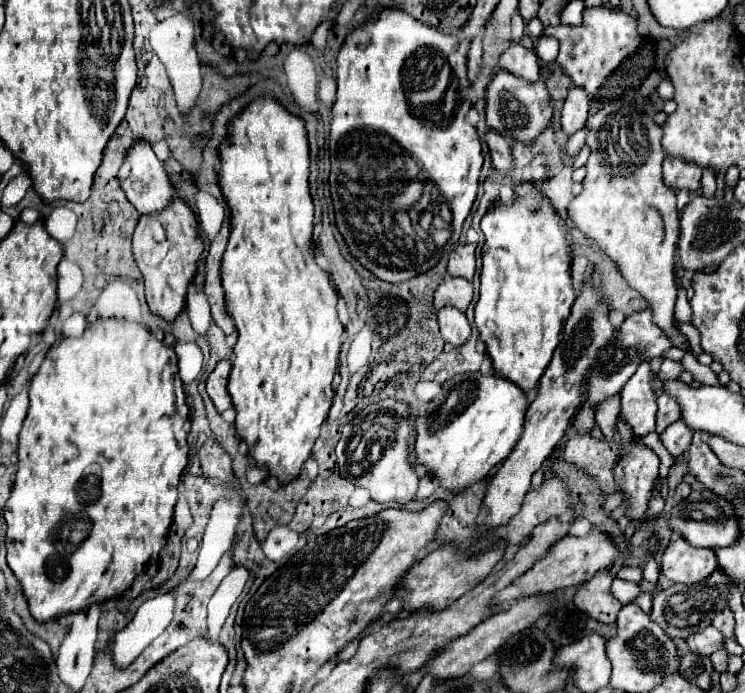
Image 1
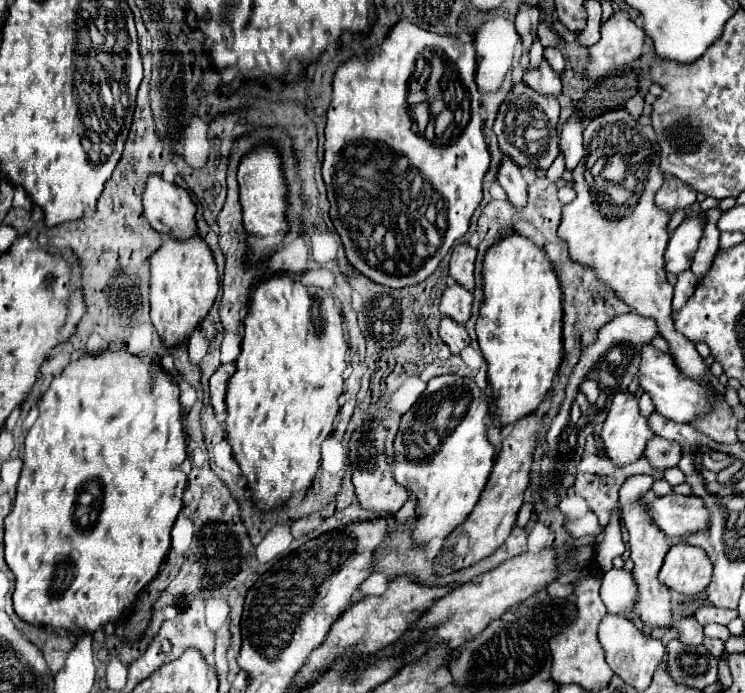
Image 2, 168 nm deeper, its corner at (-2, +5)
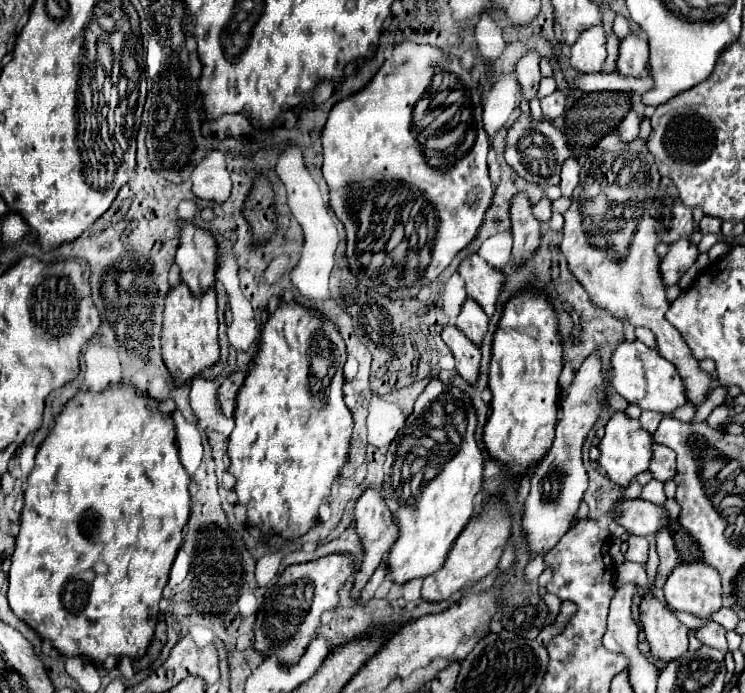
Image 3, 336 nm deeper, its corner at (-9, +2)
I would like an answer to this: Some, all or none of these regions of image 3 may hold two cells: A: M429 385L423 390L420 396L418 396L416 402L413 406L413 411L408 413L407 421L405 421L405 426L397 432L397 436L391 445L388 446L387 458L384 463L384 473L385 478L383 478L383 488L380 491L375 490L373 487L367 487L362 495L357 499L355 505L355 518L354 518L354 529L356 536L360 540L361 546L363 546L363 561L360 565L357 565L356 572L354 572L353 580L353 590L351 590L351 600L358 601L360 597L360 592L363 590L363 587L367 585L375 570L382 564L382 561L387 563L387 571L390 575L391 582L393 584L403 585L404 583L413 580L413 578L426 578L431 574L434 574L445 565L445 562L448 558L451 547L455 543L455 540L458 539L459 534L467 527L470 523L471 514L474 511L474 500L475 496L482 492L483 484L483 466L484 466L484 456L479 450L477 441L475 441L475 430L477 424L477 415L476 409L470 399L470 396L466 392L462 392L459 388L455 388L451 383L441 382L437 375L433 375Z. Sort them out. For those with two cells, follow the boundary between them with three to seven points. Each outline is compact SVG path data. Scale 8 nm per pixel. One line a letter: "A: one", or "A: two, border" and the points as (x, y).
A: two, border (380, 491), (398, 528), (398, 535), (390, 545), (385, 559)

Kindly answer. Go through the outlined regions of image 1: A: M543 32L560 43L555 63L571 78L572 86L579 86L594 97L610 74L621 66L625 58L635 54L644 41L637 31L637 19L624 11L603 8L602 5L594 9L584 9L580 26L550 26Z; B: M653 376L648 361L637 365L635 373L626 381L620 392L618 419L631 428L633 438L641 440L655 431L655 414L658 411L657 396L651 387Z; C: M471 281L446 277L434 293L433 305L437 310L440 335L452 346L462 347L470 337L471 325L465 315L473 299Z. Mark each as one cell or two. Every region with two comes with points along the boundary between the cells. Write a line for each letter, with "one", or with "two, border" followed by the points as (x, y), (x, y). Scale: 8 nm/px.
A: one
B: one
C: two, border (437, 311), (442, 306), (449, 305), (464, 313)

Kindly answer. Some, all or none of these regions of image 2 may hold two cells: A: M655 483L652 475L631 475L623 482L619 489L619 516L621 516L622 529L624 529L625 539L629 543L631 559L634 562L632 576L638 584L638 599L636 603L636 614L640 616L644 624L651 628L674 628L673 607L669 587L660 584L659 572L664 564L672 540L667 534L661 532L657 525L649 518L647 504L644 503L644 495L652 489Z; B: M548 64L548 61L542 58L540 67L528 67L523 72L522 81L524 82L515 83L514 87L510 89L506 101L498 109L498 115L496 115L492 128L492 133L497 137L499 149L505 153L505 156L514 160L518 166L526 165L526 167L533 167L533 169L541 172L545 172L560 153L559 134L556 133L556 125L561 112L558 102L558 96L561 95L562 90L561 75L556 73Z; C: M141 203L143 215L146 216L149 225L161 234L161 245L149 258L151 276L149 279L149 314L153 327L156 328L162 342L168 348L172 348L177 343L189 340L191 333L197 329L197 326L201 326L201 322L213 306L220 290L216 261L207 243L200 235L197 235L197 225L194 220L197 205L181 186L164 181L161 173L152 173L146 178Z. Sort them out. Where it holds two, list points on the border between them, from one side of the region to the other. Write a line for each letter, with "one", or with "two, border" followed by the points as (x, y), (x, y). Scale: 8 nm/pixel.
A: one
B: two, border (523, 83), (525, 82), (537, 92), (557, 96)
C: two, border (161, 234), (166, 232), (181, 237), (189, 236), (193, 233), (196, 234)

